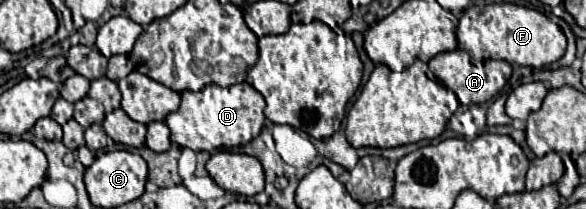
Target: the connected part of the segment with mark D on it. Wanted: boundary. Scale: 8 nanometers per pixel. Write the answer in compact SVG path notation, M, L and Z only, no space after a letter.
M215 83L205 85L201 91L183 91L181 107L169 113L165 123L171 129L171 141L193 151L217 151L231 149L249 143L263 129L265 99L249 83L235 83L231 87L219 87Z

